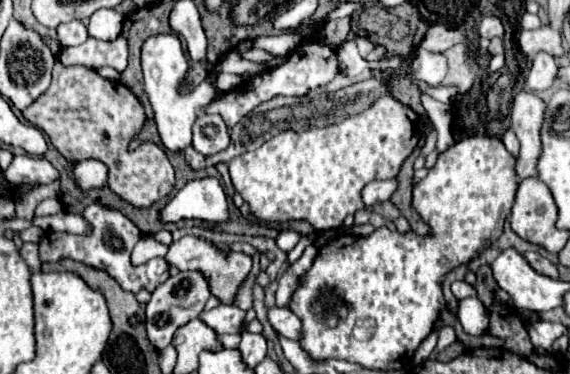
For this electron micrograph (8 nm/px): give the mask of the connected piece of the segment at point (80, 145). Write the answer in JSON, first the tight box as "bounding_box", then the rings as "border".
{"bounding_box":[23,63,175,209],"border":[[[57,63],[51,87],[23,111],[23,117],[47,133],[51,145],[71,165],[89,157],[105,163],[109,169],[109,189],[137,209],[147,209],[173,191],[175,171],[163,149],[151,141],[144,142],[139,149],[129,149],[129,143],[143,129],[147,117],[141,101],[121,81],[103,79],[89,67],[63,67]]]}

